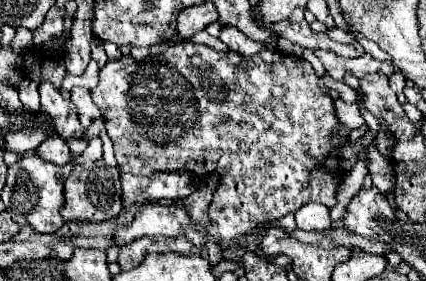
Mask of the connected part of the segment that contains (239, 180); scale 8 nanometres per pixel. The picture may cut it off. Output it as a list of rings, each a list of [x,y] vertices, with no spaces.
[[[180,42],[178,46],[168,48],[160,56],[148,56],[144,62],[136,62],[130,56],[124,56],[122,60],[108,60],[108,64],[100,70],[98,86],[92,90],[92,100],[100,108],[102,118],[106,120],[108,136],[114,144],[120,172],[130,172],[134,176],[146,176],[146,178],[156,172],[190,172],[198,178],[208,178],[212,174],[218,174],[218,186],[216,186],[214,198],[208,206],[210,226],[206,228],[206,232],[210,236],[214,236],[216,240],[232,240],[240,234],[252,232],[256,226],[278,220],[278,218],[286,216],[288,212],[298,210],[306,202],[320,202],[328,208],[332,208],[336,204],[336,192],[342,184],[342,178],[338,178],[342,172],[340,156],[342,156],[342,148],[350,144],[350,140],[348,140],[350,130],[346,126],[342,126],[340,120],[336,118],[332,98],[320,90],[318,76],[306,60],[298,60],[298,58],[294,58],[290,54],[282,54],[278,50],[262,50],[254,56],[240,56],[232,50],[216,52],[204,44]]]

